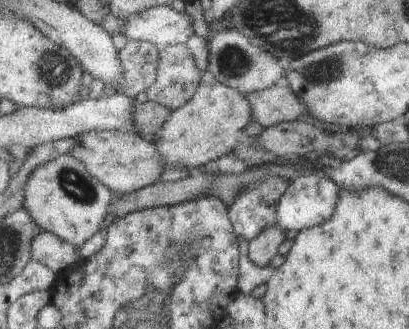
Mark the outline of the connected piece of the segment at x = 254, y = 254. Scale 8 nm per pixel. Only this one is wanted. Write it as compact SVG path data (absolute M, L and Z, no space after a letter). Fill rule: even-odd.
M279 224L264 230L255 240L249 244L251 260L260 267L267 268L277 258L279 248L285 242L286 230Z

